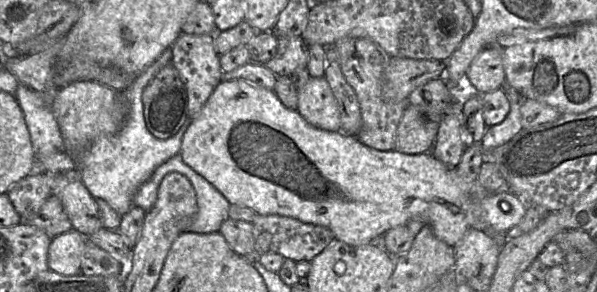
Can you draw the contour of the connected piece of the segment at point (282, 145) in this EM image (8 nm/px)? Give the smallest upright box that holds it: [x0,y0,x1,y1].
[179,80,528,248]

